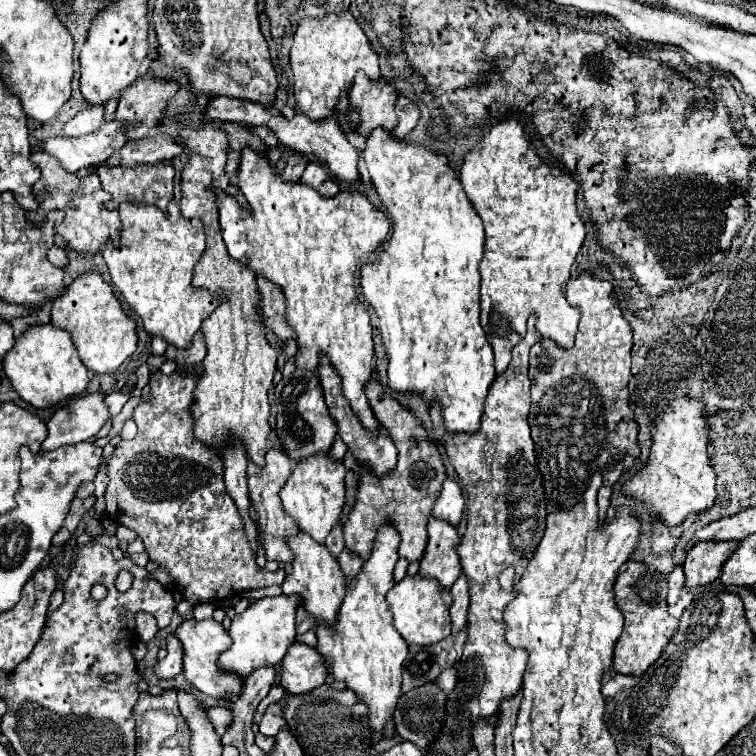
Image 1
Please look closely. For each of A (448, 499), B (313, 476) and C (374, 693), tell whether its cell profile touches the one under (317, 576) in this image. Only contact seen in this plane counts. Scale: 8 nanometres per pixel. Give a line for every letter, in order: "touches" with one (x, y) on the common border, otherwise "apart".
A: apart
B: touches (312, 536)
C: touches (339, 607)

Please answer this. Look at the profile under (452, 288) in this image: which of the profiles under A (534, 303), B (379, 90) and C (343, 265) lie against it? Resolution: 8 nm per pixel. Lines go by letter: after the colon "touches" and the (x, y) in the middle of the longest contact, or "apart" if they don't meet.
A: touches (478, 270)
B: touches (379, 127)
C: touches (389, 222)

